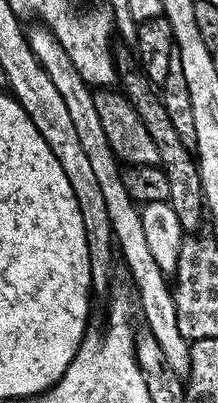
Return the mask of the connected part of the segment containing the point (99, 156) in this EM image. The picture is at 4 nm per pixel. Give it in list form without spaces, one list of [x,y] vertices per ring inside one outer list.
[[[43,22],[27,25],[26,35],[30,50],[34,50],[34,58],[50,74],[50,82],[54,82],[58,94],[66,101],[66,107],[78,138],[82,141],[82,150],[86,150],[86,158],[90,158],[90,167],[98,178],[98,186],[102,189],[102,199],[106,202],[106,214],[110,214],[112,223],[112,235],[115,247],[124,255],[124,264],[132,275],[132,284],[140,295],[140,310],[144,314],[147,331],[162,346],[173,371],[184,374],[188,371],[188,349],[190,341],[178,330],[178,310],[174,306],[170,280],[166,273],[160,269],[158,262],[154,262],[150,255],[150,245],[146,243],[146,229],[142,226],[142,214],[136,201],[130,198],[130,194],[124,185],[124,174],[121,163],[116,159],[114,150],[106,138],[106,130],[102,130],[102,118],[98,118],[98,106],[93,89],[83,80],[82,75],[74,68],[70,55],[62,48],[61,42],[55,34]]]

